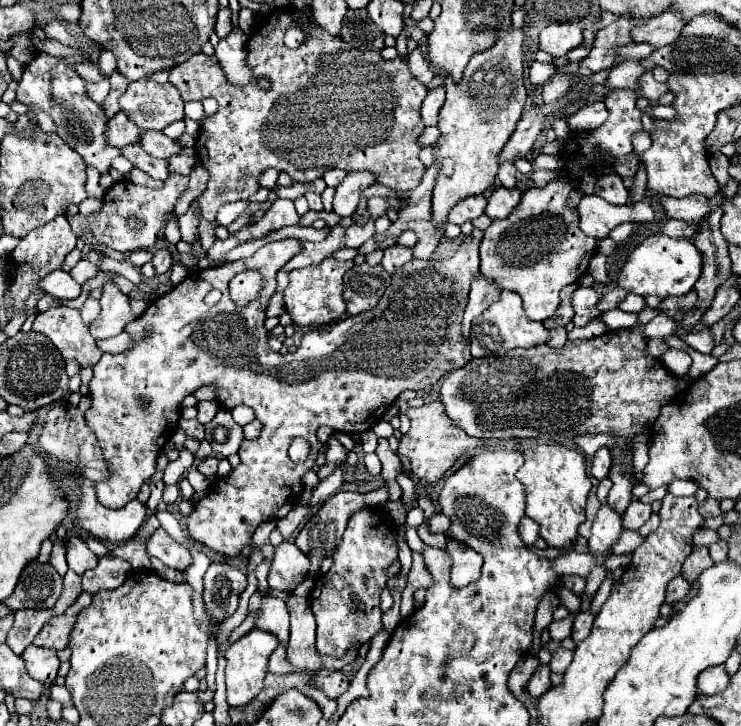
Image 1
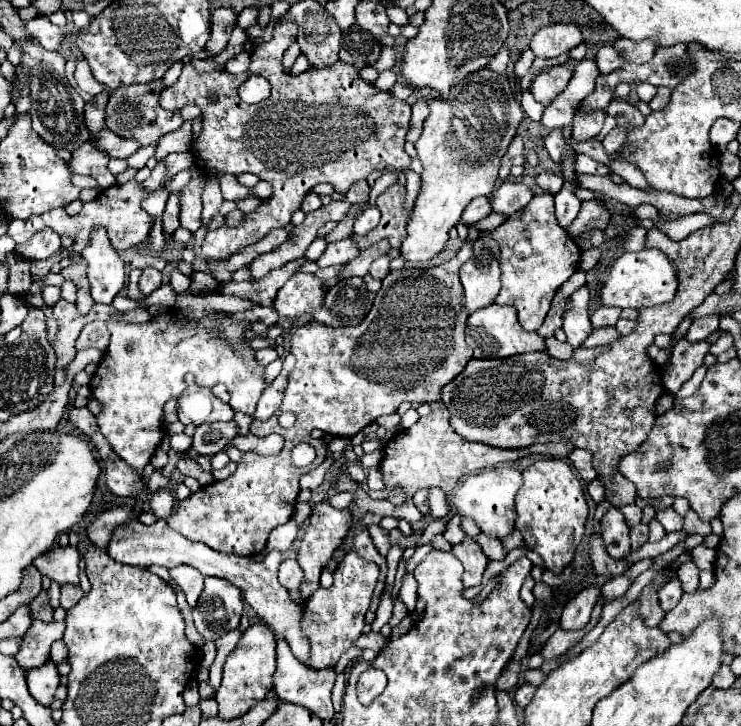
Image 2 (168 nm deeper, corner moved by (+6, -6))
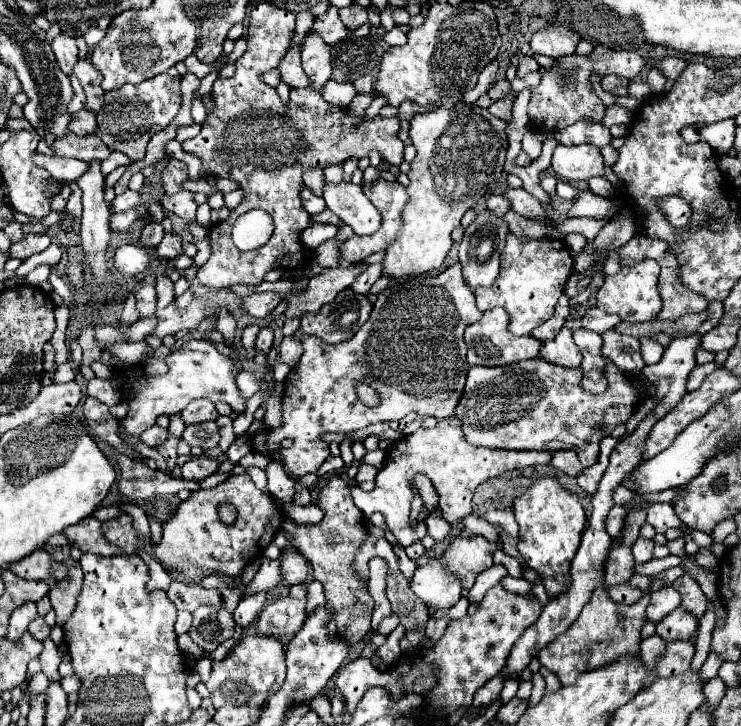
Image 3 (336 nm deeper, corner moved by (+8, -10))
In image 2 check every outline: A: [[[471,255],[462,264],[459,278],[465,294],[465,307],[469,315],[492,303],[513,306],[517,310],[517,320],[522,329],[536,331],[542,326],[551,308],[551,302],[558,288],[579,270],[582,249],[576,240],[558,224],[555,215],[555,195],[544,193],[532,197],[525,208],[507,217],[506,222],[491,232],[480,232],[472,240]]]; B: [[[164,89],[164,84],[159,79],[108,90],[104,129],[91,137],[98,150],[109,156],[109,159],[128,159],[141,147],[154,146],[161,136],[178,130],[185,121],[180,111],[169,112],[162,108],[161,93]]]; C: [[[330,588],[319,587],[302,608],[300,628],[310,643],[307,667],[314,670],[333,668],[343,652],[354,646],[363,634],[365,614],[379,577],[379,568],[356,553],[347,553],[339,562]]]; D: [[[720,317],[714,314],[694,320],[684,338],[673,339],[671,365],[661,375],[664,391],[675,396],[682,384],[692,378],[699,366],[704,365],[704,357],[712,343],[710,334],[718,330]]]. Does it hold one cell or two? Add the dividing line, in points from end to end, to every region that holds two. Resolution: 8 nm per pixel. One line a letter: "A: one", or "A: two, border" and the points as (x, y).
A: two, border (490, 232), (491, 238), (500, 250), (498, 259), (500, 286), (493, 299), (494, 302)
B: two, border (105, 124), (117, 135), (133, 138), (141, 146)
C: one
D: two, border (683, 339), (691, 342), (709, 339)

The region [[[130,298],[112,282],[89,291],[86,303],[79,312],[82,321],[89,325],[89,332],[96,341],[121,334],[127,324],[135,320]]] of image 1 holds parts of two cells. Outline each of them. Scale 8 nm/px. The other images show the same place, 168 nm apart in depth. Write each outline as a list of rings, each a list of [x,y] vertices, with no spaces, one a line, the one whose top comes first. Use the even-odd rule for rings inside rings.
[[[112,282],[104,284],[101,290],[103,291],[100,300],[101,312],[97,319],[89,324],[89,332],[96,341],[121,334],[127,324],[135,320],[130,306],[130,296],[125,296]]]
[[[101,287],[89,291],[86,303],[79,310],[82,321],[86,322],[88,325],[92,323],[94,319],[97,319],[97,316],[101,312],[100,300],[102,299],[102,294],[103,291],[101,290]]]

